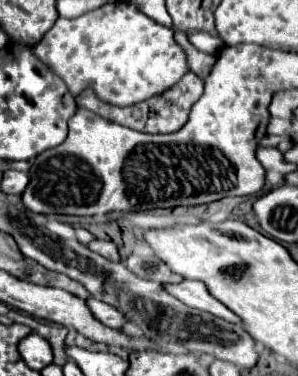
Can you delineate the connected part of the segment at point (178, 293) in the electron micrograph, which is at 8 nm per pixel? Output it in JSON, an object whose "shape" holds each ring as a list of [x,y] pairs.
{"shape":[[[180,281],[180,283],[164,283],[162,285],[164,291],[170,291],[170,295],[174,295],[178,301],[186,303],[188,307],[194,307],[194,309],[200,309],[200,311],[206,311],[206,313],[212,313],[220,319],[226,319],[226,321],[232,321],[232,323],[240,323],[238,315],[234,315],[228,307],[224,307],[218,299],[214,299],[206,285],[200,283],[200,281]]]}

